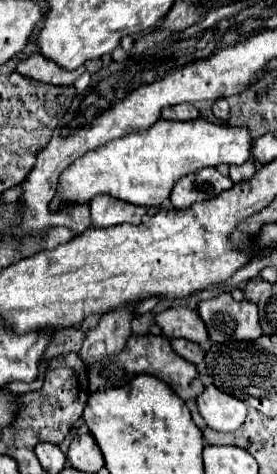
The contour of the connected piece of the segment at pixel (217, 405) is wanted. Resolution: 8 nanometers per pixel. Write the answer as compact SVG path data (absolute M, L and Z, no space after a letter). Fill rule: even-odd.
M207 385L197 399L197 407L207 427L215 431L235 431L245 423L247 405L223 391L215 385Z

